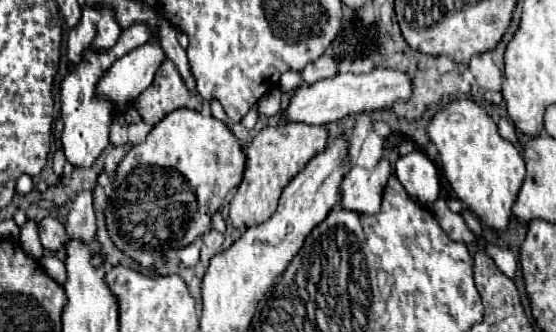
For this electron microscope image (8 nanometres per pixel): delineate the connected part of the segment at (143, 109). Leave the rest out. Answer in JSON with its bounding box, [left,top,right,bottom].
[136,59,202,127]

